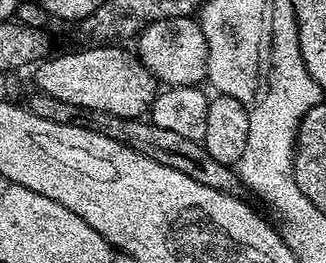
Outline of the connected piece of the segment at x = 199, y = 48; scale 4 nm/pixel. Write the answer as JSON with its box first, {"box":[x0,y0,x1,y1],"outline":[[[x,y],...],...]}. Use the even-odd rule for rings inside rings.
{"box":[135,17,208,86],"outline":[[[195,17],[154,20],[139,31],[135,53],[156,77],[157,83],[170,86],[200,86],[208,76],[208,45]]]}

